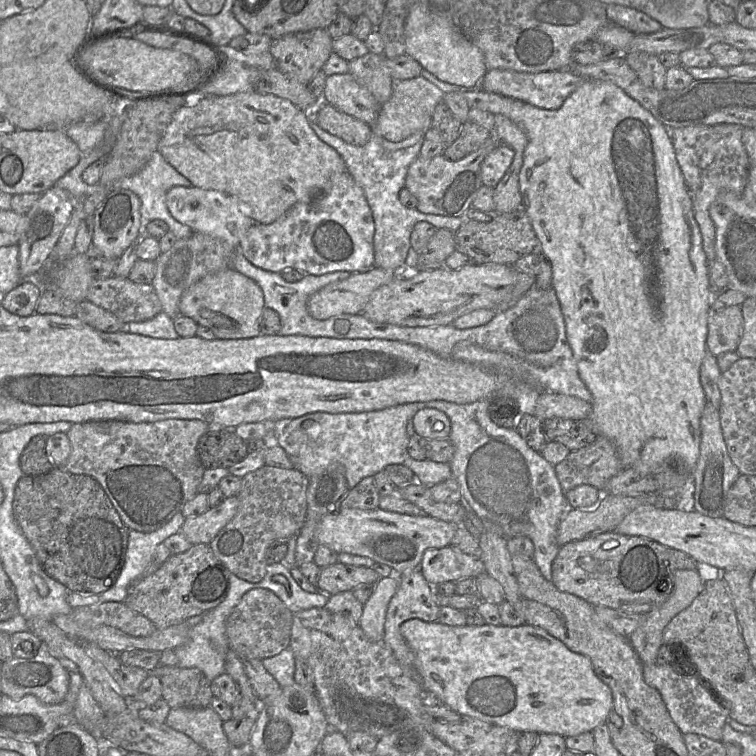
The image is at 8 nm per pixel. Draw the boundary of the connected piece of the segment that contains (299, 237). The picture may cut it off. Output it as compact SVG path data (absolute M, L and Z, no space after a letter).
M346 170L334 174L328 188L312 201L294 205L270 224L254 223L241 238L237 250L256 267L276 273L286 269L296 269L307 275L336 271L364 272L374 267L374 232L374 219L365 193Z

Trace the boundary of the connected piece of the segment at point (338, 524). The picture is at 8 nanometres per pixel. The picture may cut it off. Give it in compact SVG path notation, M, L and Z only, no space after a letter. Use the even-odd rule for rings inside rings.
M341 508L337 513L325 515L316 529L319 545L336 552L349 553L372 559L396 572L399 577L419 567L428 549L441 549L451 545L459 525L424 515L410 516L377 508L371 511Z

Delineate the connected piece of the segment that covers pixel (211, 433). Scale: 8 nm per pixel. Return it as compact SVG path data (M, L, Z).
M211 428L197 444L197 455L205 470L229 469L243 461L248 453L246 441L227 428Z

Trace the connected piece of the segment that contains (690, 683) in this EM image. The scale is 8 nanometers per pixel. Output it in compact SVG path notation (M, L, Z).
M676 662L673 666L643 665L644 681L660 693L671 719L683 735L692 733L721 741L722 729L728 722L729 711L714 693L692 676L692 673L678 672L675 665Z

